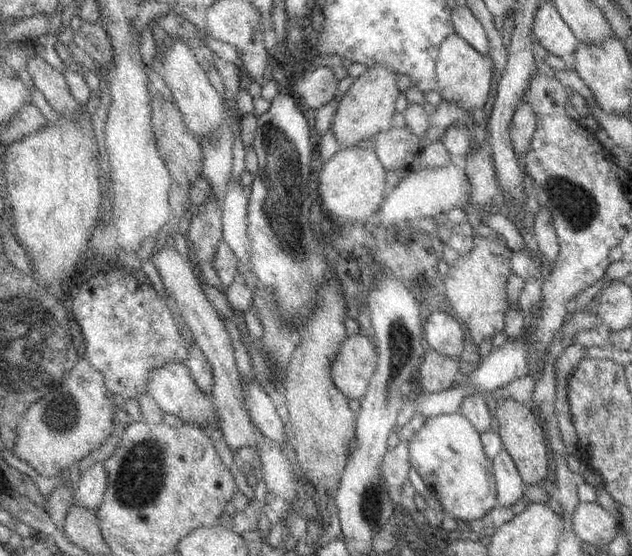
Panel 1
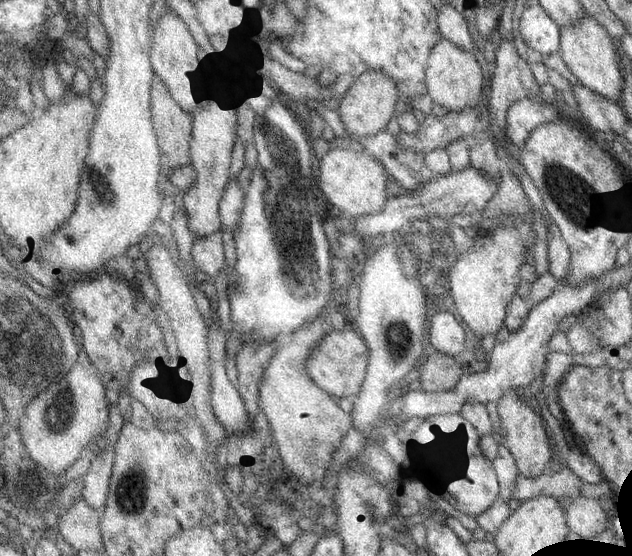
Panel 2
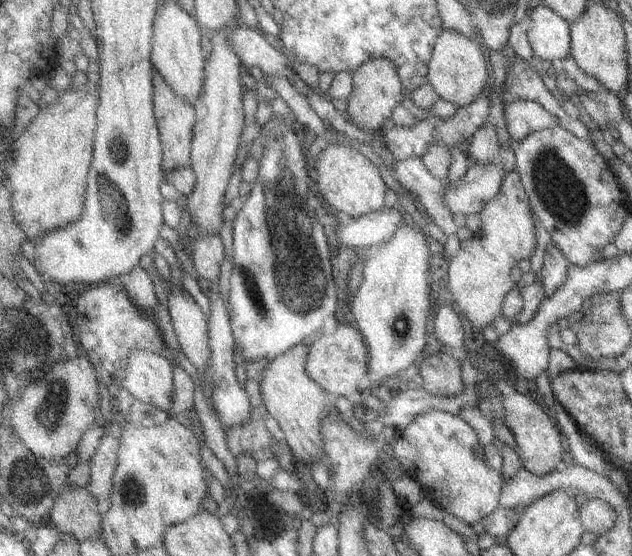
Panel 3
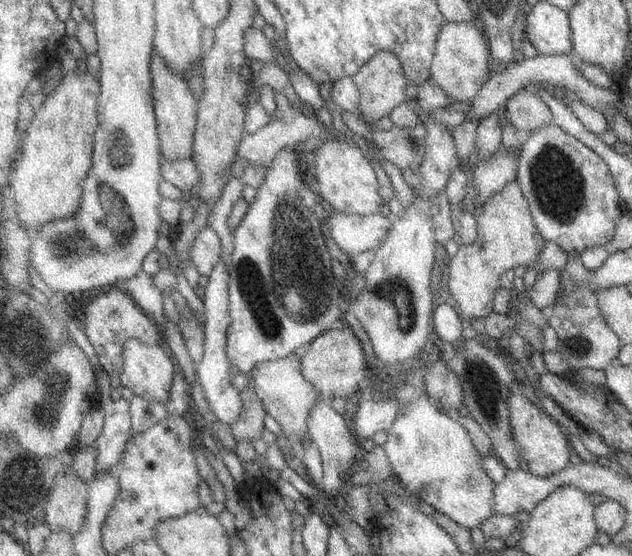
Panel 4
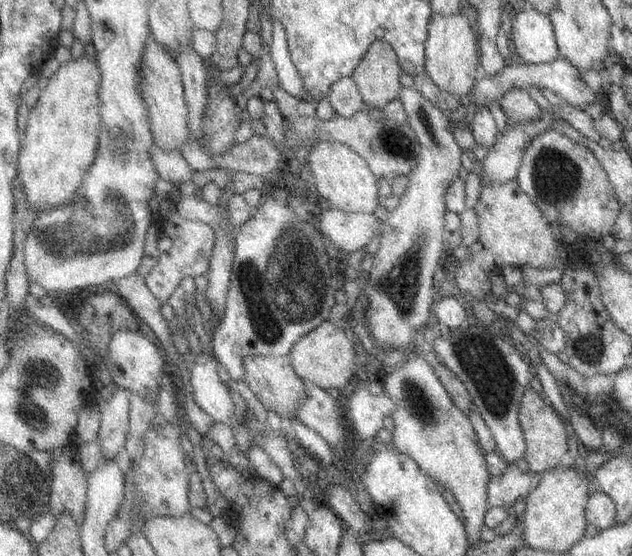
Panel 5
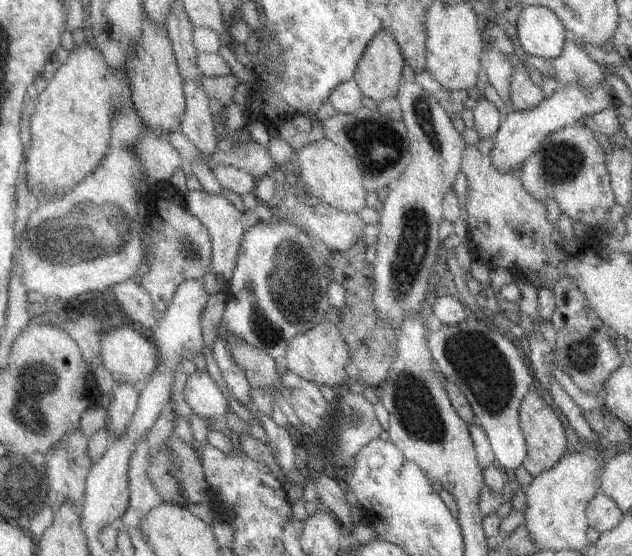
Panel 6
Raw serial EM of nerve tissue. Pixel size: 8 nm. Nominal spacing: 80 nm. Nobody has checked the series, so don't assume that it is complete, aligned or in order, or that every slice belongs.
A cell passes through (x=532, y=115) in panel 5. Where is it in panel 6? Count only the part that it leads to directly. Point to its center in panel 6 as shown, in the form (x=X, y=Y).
(x=524, y=95)

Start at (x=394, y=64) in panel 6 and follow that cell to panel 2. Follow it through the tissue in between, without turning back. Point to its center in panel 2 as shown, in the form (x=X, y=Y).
(x=367, y=108)

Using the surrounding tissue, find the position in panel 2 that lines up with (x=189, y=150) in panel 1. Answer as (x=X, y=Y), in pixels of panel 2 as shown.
(x=185, y=141)

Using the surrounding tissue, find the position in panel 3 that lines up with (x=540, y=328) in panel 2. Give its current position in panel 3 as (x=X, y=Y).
(x=540, y=329)

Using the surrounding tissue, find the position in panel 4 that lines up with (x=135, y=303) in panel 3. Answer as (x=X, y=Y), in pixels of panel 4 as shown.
(x=139, y=302)

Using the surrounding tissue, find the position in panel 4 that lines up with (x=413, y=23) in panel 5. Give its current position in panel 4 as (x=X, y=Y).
(x=420, y=25)

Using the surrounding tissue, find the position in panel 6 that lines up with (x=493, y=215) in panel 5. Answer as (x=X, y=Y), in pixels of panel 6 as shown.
(x=490, y=214)

